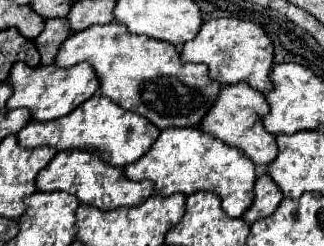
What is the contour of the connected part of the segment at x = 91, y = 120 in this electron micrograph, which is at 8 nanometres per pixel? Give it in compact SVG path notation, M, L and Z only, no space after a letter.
M93 95L91 99L87 99L83 105L79 105L75 111L71 111L65 117L47 123L27 123L17 133L17 139L23 149L35 149L43 145L55 147L57 151L83 149L101 157L111 167L125 167L137 161L153 145L157 135L159 129L155 129L155 125L151 125L147 119L115 105L111 99Z

